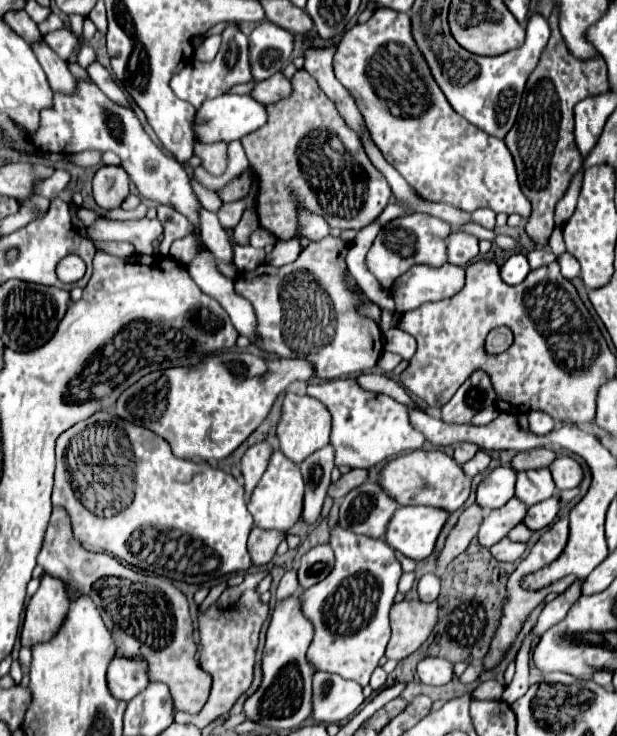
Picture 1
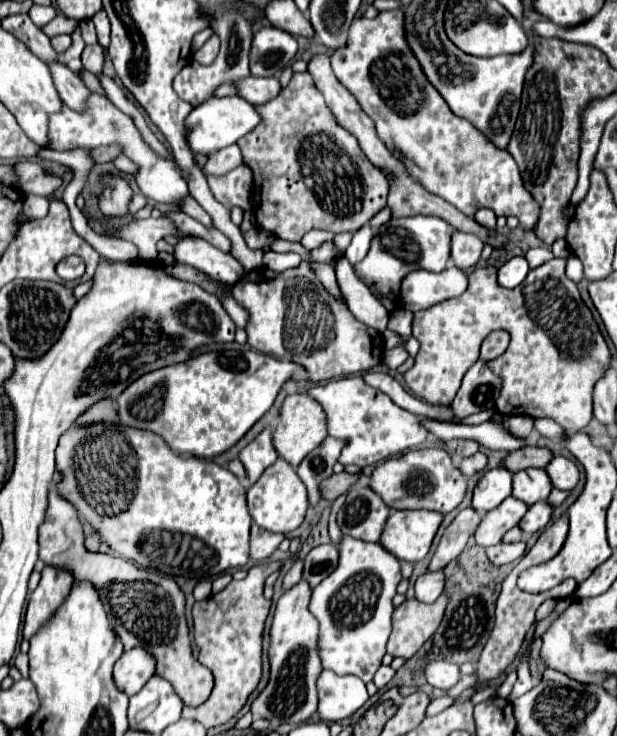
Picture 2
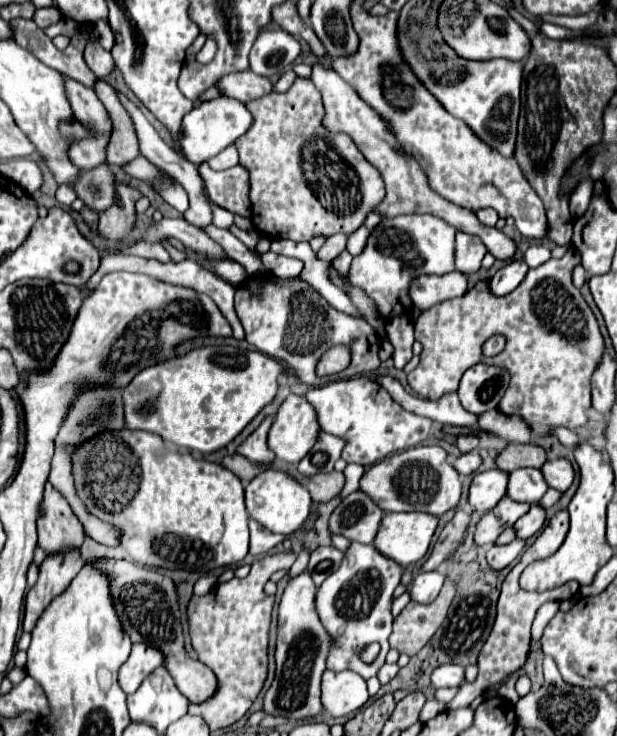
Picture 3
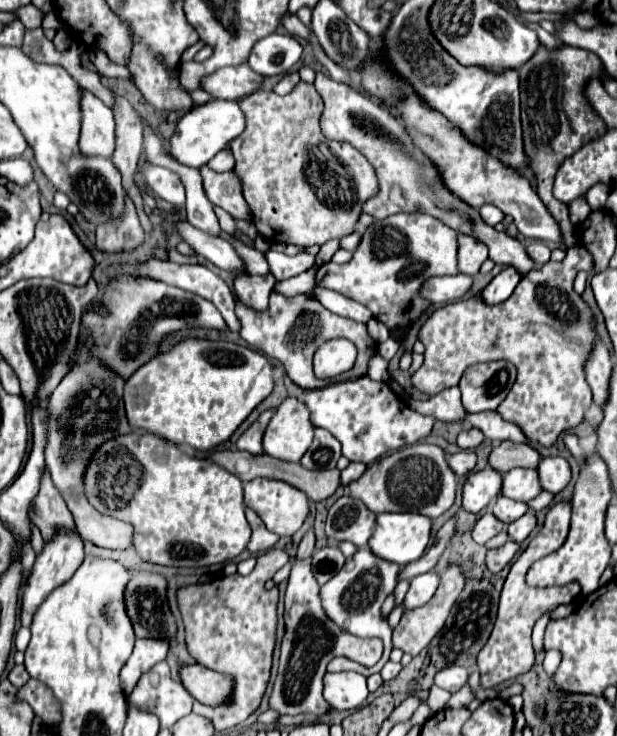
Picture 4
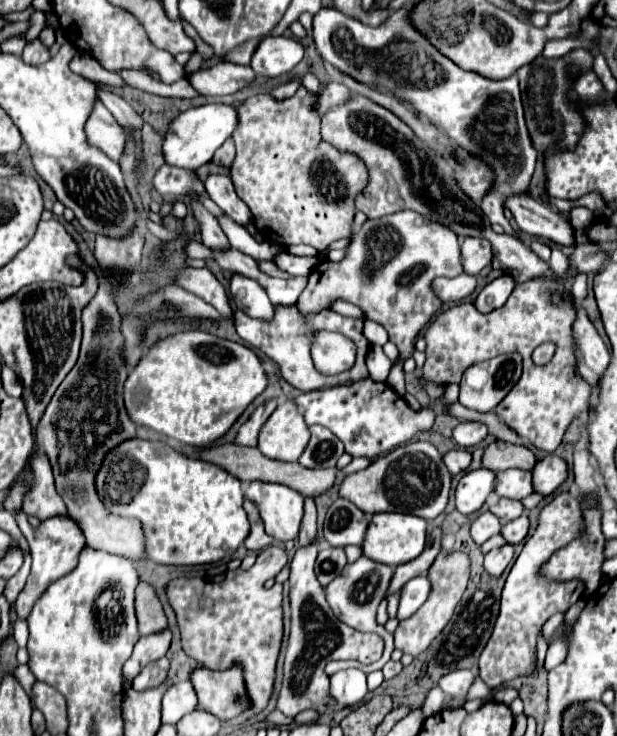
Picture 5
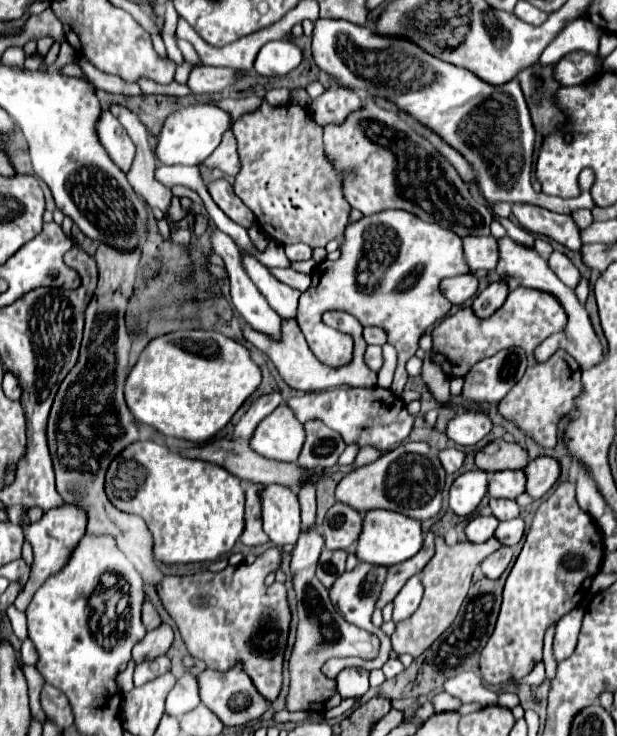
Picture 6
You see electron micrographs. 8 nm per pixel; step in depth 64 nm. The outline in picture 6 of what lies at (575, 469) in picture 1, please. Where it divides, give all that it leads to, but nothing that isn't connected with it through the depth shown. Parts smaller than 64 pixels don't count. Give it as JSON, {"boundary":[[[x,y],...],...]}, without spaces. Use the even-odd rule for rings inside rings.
{"boundary":[[[540,456],[528,462],[528,468],[524,472],[528,476],[526,492],[532,498],[542,498],[552,490],[552,486],[560,478],[560,462],[550,456]]]}

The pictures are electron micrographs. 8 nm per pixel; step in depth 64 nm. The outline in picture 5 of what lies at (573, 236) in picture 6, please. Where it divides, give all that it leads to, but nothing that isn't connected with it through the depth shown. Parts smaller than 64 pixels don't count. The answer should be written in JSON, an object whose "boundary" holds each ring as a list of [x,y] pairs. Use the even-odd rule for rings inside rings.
{"boundary":[[[528,192],[510,194],[504,198],[504,208],[512,212],[520,232],[552,240],[556,244],[574,244],[574,230],[570,220],[536,200]]]}

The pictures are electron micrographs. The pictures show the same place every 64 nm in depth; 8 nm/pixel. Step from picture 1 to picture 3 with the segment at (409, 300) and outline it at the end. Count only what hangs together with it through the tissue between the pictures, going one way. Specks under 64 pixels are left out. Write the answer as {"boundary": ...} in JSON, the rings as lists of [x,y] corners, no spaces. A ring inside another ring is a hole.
{"boundary":[[[448,272],[442,276],[432,276],[424,274],[410,284],[410,300],[414,308],[418,310],[428,310],[434,304],[440,304],[450,298],[458,298],[468,290],[468,280],[460,272]]]}

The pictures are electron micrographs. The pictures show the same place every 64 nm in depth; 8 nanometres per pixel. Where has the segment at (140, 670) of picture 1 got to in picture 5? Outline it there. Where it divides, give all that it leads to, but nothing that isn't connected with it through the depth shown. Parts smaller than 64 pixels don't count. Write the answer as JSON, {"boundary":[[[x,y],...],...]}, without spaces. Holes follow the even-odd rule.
{"boundary":[[[158,632],[158,634],[152,634],[152,636],[142,636],[136,642],[130,660],[124,664],[124,670],[122,670],[124,682],[132,684],[132,680],[140,674],[140,670],[146,664],[150,664],[154,660],[160,660],[168,652],[170,638],[172,638],[170,632]]]}

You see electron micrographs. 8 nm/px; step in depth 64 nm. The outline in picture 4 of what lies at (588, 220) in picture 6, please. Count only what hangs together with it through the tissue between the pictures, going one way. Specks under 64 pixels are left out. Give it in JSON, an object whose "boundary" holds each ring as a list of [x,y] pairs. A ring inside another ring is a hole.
{"boundary":[[[582,194],[582,196],[578,196],[576,200],[572,200],[568,205],[570,220],[575,227],[578,226],[582,220],[586,220],[586,216],[590,214],[590,206],[588,206],[584,200],[586,200],[586,196]]]}

